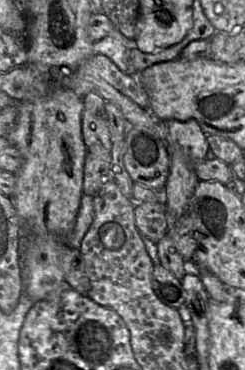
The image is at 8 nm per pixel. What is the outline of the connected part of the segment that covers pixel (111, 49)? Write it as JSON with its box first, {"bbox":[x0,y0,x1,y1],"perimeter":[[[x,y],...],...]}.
{"bbox":[93,28,136,76],"perimeter":[[[117,28],[105,38],[93,42],[95,54],[107,56],[123,73],[136,76],[136,70],[130,59],[130,51],[133,47],[136,47],[136,41],[125,37]]]}

